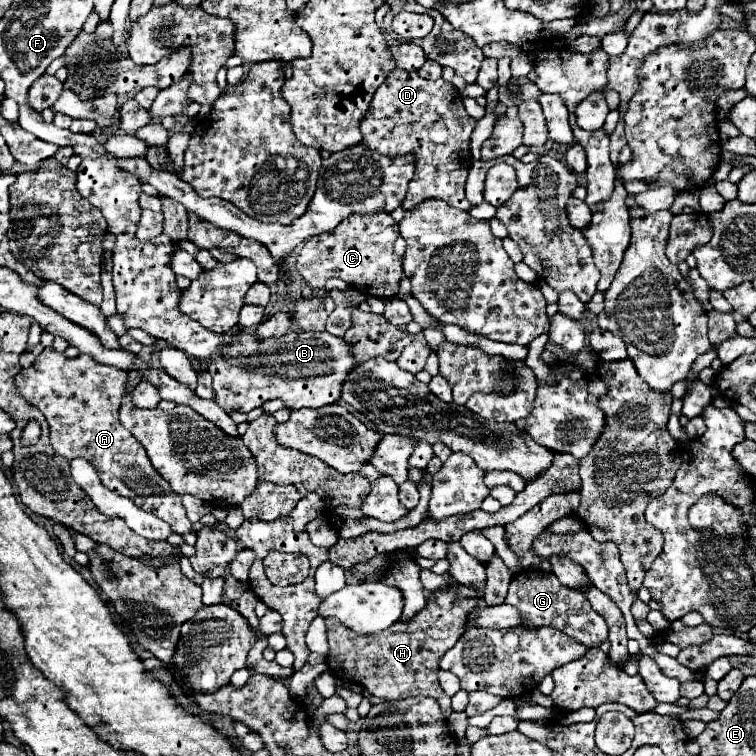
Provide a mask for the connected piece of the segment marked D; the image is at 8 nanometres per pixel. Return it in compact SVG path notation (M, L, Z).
M395 68L377 88L369 112L361 122L361 134L363 144L369 150L377 150L385 156L399 156L399 152L415 154L415 176L409 182L405 202L401 204L405 210L411 210L425 198L437 198L467 212L473 208L465 198L465 182L471 166L469 136L475 124L477 122L469 118L467 112L463 118L461 94L451 82L443 78L435 82L423 80L417 72Z

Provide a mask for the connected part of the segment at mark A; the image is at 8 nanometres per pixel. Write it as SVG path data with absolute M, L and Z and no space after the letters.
M45 348L35 362L29 368L23 368L15 378L19 394L45 414L51 426L51 446L57 454L67 460L77 456L89 458L101 474L105 486L131 498L139 508L171 524L173 532L185 534L193 524L187 518L181 496L171 490L169 482L165 482L157 470L153 470L145 448L119 422L119 406L125 394L125 384L125 370L93 362L89 354L67 358L53 348Z

